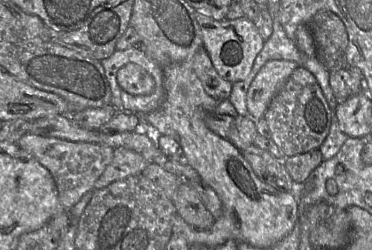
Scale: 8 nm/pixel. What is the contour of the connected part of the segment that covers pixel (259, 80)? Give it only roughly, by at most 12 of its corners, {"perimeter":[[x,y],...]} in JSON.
{"perimeter":[[271,60],[246,94],[249,117],[264,117],[272,98],[298,66]]}

